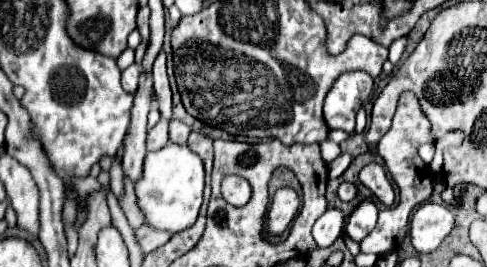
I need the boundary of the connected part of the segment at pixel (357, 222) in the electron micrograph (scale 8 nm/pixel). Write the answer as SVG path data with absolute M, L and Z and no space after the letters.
M362 201L354 213L350 215L348 223L346 223L346 235L360 243L376 225L376 219L378 219L378 209L372 201Z

